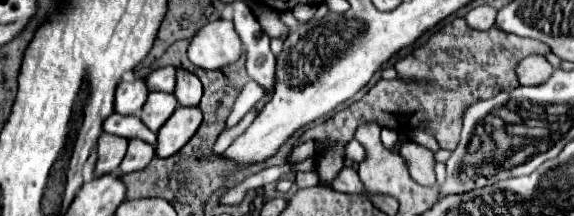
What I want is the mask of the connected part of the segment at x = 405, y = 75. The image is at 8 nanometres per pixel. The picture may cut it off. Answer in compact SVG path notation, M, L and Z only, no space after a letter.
M456 18L450 24L436 30L422 46L396 62L398 76L394 80L378 80L362 100L336 112L326 122L306 130L296 146L306 140L322 142L316 156L316 172L322 184L332 184L338 172L344 168L344 148L354 138L354 132L362 124L376 122L382 128L396 130L410 136L412 130L428 130L444 150L454 150L460 140L464 106L476 98L492 98L502 90L510 92L520 86L516 78L516 64L530 54L548 54L550 46L532 38L520 38L500 28L486 32L474 30L464 18Z

